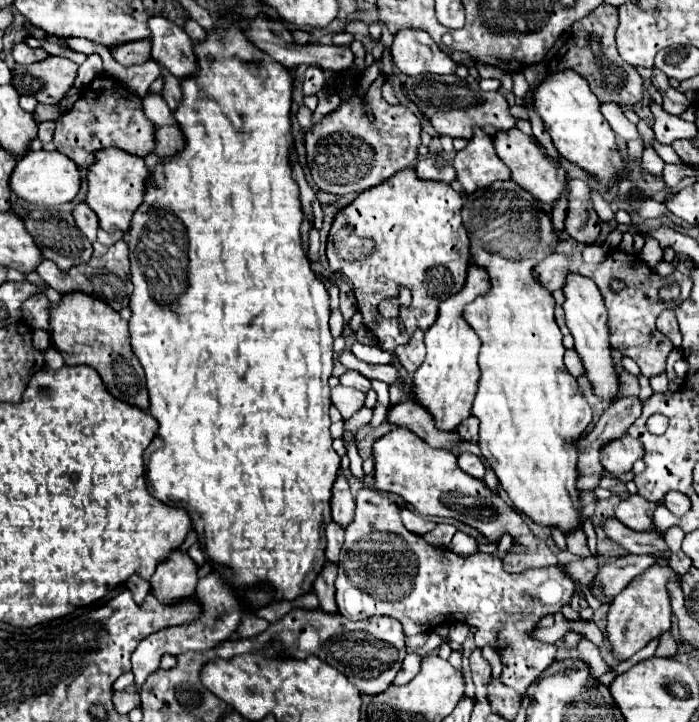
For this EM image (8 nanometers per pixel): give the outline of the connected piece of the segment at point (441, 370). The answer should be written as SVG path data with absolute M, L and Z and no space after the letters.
M471 264L461 292L441 302L435 324L425 332L427 358L415 372L413 394L415 400L433 414L439 430L453 430L471 414L471 402L479 382L479 336L473 332L473 328L469 328L467 320L463 318L463 310L465 304L471 304L477 296L485 296L485 292L489 292L489 278L485 272L481 272L481 268L473 268Z

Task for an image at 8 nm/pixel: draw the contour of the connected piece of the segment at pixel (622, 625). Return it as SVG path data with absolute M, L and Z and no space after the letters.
M657 558L653 566L637 576L637 580L631 580L625 590L613 598L607 614L607 636L613 652L621 660L627 660L651 638L657 638L661 632L671 628L671 600L667 590L667 582L671 580L677 580L677 572L665 564L665 558Z

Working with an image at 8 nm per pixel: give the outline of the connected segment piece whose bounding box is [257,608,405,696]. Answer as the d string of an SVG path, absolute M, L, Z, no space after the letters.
M293 608L289 614L285 614L281 620L273 622L267 632L265 640L257 638L257 646L263 642L281 642L285 646L287 656L295 656L297 652L297 634L301 628L313 626L319 632L321 644L315 650L315 656L327 662L329 666L343 672L351 684L357 686L361 694L375 696L381 694L397 676L401 670L401 662L405 658L405 634L397 620L389 616L371 616L365 620L349 620L345 616L337 614L325 614L323 608L305 610L305 608Z

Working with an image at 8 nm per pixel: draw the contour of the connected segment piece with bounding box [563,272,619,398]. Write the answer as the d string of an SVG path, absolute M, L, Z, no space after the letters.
M569 272L565 280L563 294L565 294L565 302L563 302L565 320L575 338L575 350L581 356L581 362L595 388L595 394L601 398L611 398L617 394L619 380L617 380L617 370L611 360L611 346L609 346L609 336L607 336L607 308L605 308L603 296L597 284L593 284L593 280L581 274L573 274L573 272Z

